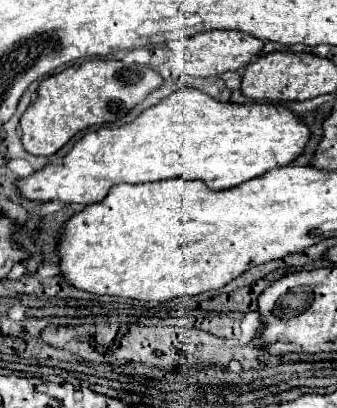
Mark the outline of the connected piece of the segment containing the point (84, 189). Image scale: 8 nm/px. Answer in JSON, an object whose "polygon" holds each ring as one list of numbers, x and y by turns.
{"polygon":[[182,87,170,97,162,99,158,105,146,109,136,121,124,127,102,127,98,131,86,133,60,163,50,163,42,171,18,179,18,189,26,199,84,205,102,201,108,195,110,187,120,183,150,183,174,177,200,179,210,189,220,191,246,183,272,169,288,167,304,153,310,137,312,129,284,105,222,103,198,89]]}

